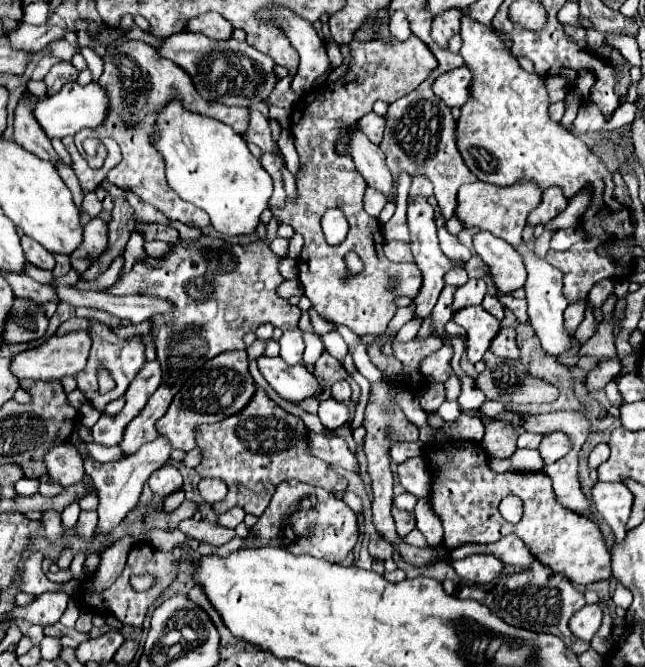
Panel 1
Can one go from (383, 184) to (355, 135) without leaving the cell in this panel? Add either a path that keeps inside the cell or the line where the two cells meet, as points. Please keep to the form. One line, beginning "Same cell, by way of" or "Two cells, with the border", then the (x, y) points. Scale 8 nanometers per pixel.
Same cell, by way of (377, 171)

